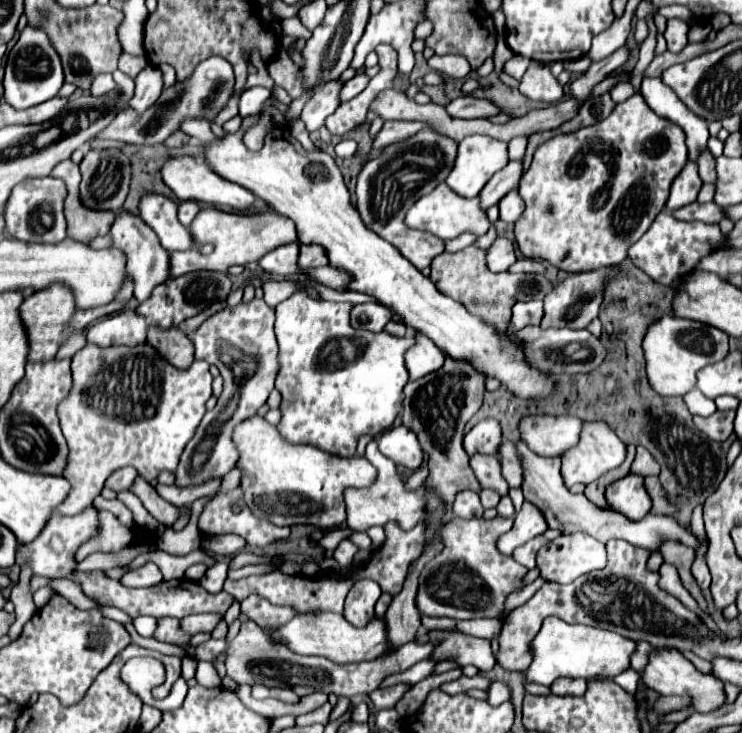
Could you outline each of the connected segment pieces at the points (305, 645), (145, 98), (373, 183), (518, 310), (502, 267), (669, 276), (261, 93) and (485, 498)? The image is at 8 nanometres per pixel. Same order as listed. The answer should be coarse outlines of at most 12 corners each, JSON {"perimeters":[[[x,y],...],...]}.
{"perimeters":[[[303,613],[269,637],[301,655],[369,661],[391,645],[385,619],[355,627]],[[147,65],[135,77],[129,107],[143,113],[163,91],[161,71]],[[425,127],[357,177],[363,223],[419,271],[445,251],[405,227],[445,181],[457,143]],[[543,301],[513,305],[515,329],[541,323]],[[499,237],[487,253],[491,271],[517,261],[515,241]],[[661,211],[629,249],[653,281],[671,285],[723,241],[719,225]],[[251,87],[239,97],[239,115],[249,117],[263,111],[271,95],[265,87]],[[493,489],[479,493],[485,509],[497,507],[501,495]]]}

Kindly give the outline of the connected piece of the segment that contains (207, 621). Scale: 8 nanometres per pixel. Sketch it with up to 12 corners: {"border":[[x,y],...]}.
{"border":[[213,613],[189,615],[181,621],[187,633],[213,631],[221,619]]}

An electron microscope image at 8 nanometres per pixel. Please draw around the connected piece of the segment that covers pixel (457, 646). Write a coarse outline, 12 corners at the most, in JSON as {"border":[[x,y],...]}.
{"border":[[427,631],[417,643],[437,645],[429,657],[459,667],[495,665],[491,643],[459,631]]}

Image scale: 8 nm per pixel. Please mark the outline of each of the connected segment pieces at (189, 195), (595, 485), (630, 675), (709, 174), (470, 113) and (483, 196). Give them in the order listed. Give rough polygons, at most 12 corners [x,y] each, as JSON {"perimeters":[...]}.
{"perimeters":[[[193,157],[171,159],[163,181],[181,201],[249,213],[255,195]],[[627,445],[627,459],[621,467],[585,489],[597,507],[609,509],[605,489],[613,481],[629,475],[635,447]],[[625,669],[613,681],[627,693],[635,693],[639,673]],[[699,157],[699,175],[705,183],[715,179],[715,157]],[[453,99],[445,109],[457,119],[477,119],[499,113],[491,101]],[[521,161],[507,163],[481,189],[481,209],[497,205],[521,179]]]}

